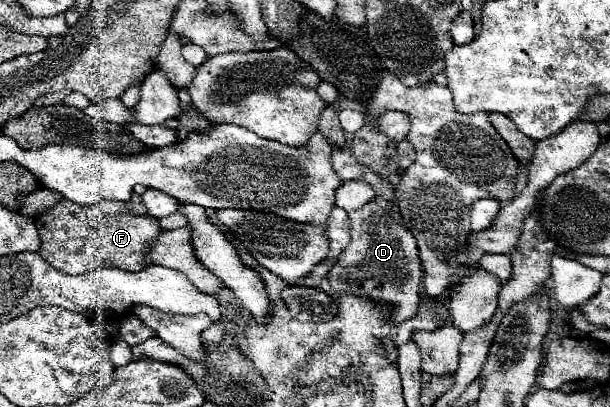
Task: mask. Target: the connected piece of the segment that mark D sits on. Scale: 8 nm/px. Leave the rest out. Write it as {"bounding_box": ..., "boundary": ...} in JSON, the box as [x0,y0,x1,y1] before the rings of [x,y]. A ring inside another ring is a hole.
{"bounding_box":[329,201,423,321],"boundary":[[[375,201],[365,203],[361,209],[351,211],[351,243],[341,253],[339,261],[329,271],[333,291],[365,295],[377,301],[397,305],[393,315],[395,321],[413,317],[419,309],[419,295],[423,283],[423,265],[419,261],[419,249],[411,231],[405,229],[395,217],[381,209]]]}

